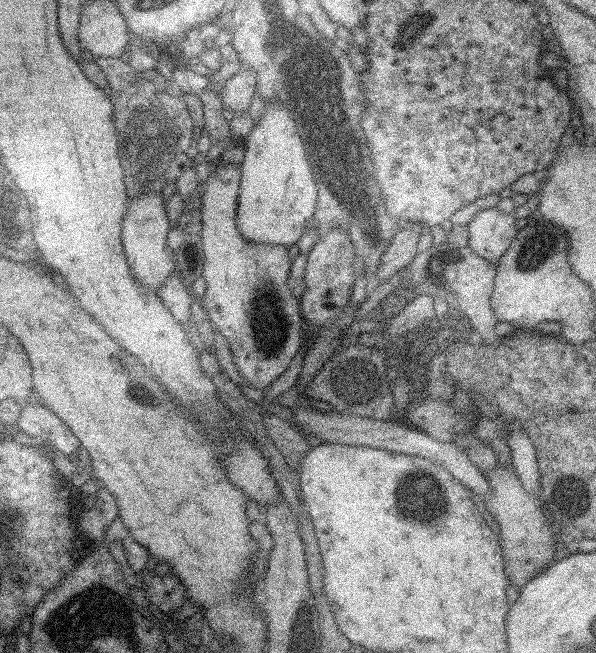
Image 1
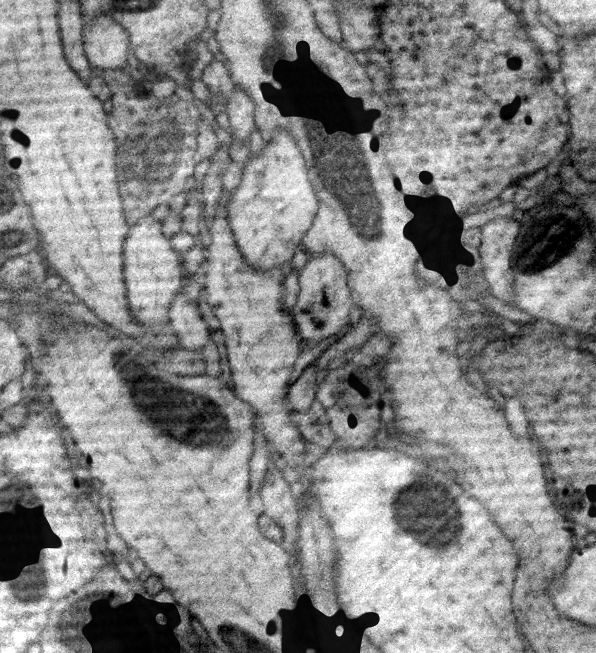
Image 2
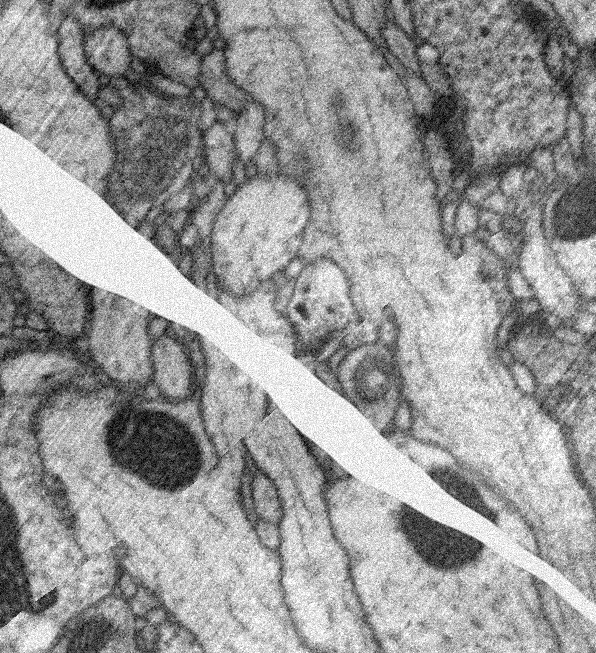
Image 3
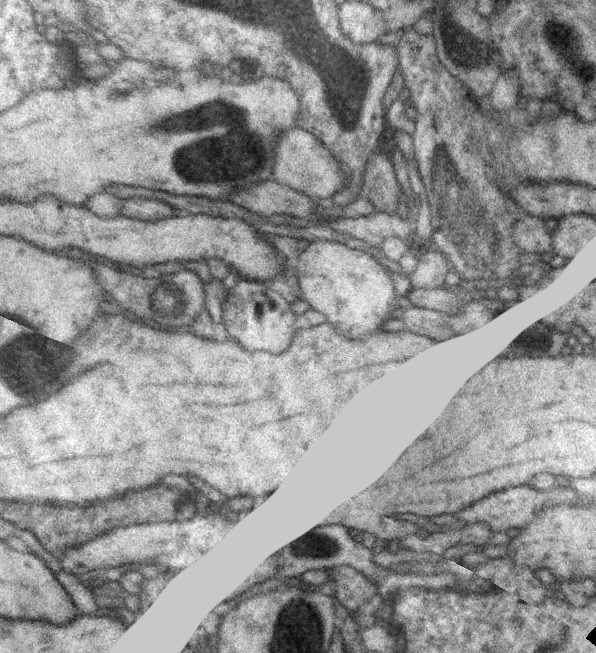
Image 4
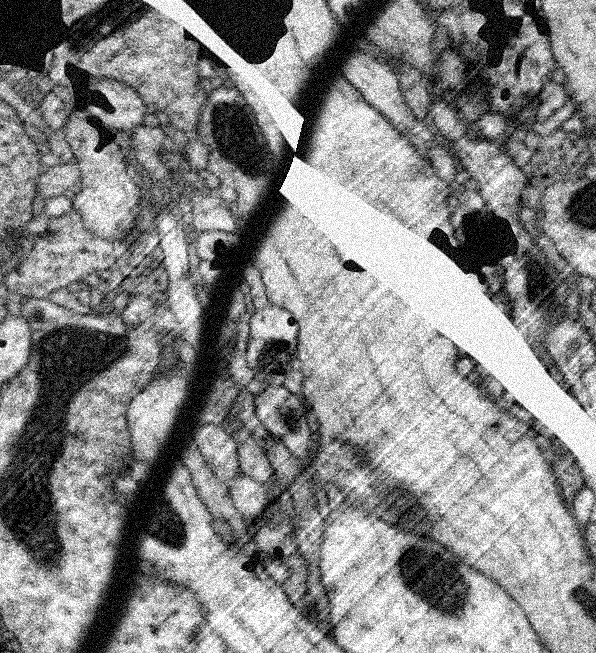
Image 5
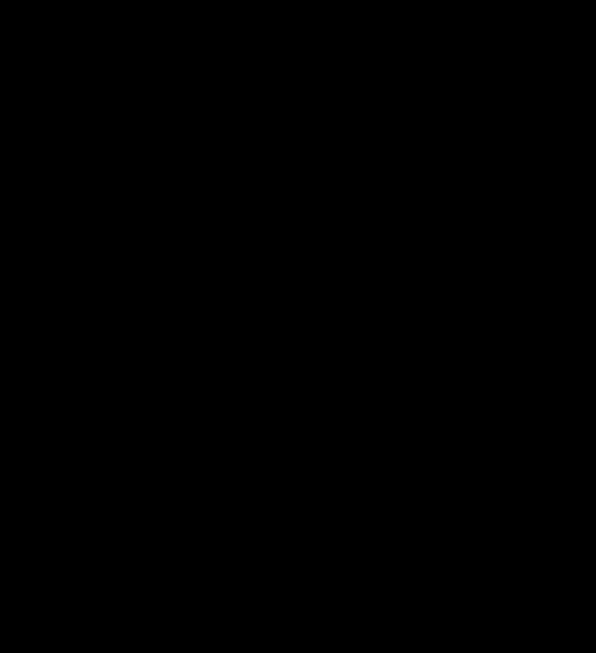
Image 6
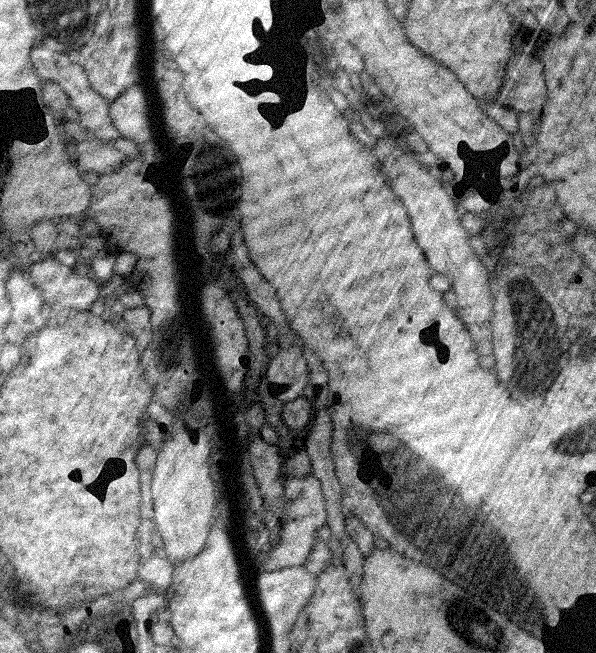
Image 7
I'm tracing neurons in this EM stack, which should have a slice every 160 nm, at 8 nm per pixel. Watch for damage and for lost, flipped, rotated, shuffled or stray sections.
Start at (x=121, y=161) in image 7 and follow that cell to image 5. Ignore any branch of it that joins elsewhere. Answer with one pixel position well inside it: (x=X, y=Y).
(x=56, y=182)

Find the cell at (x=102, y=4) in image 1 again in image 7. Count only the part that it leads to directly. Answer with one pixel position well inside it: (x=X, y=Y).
(x=139, y=114)

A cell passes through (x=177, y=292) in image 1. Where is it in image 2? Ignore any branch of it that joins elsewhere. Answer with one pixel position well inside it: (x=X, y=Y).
(x=192, y=334)

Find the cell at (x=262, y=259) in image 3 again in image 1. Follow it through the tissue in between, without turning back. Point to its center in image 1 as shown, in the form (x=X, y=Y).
(x=276, y=199)

